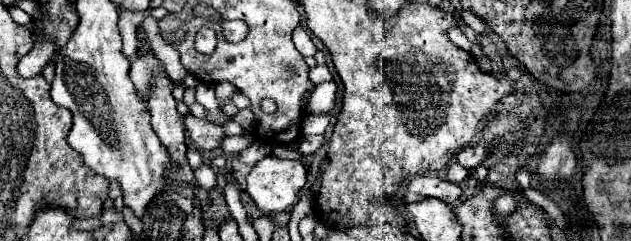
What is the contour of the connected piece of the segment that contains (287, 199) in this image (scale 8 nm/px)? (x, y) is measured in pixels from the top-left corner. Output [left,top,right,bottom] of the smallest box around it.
[246,155,306,213]

